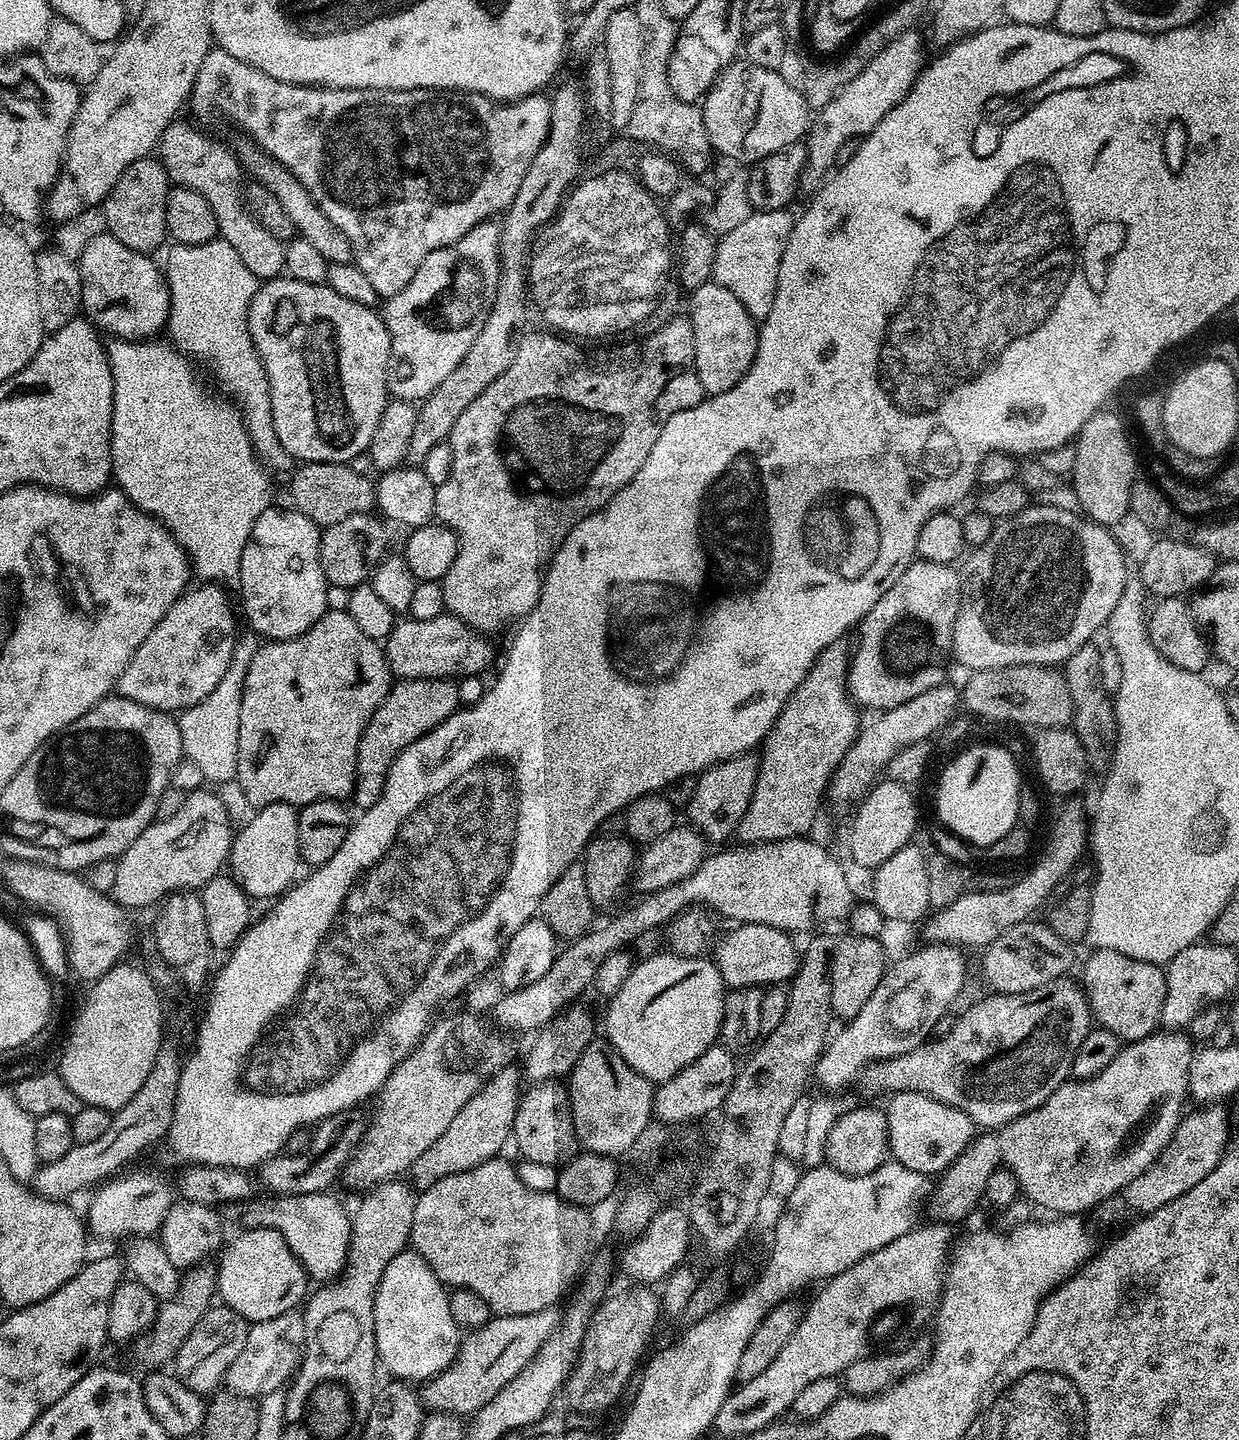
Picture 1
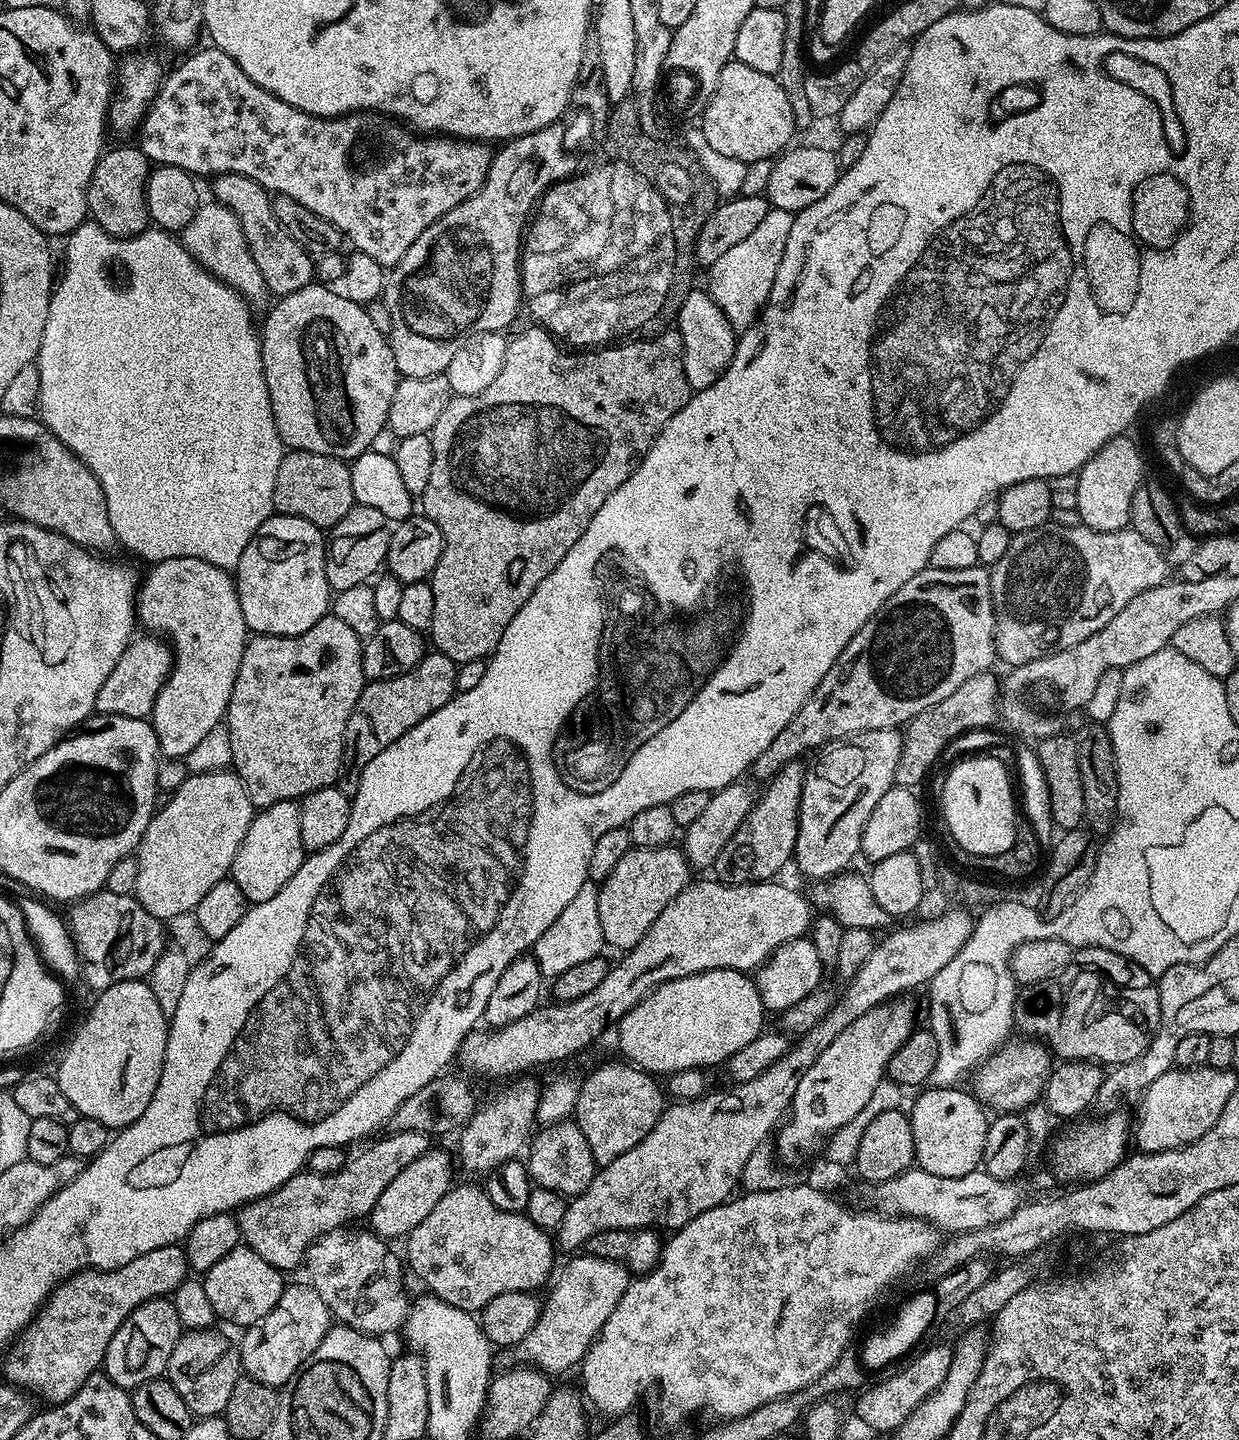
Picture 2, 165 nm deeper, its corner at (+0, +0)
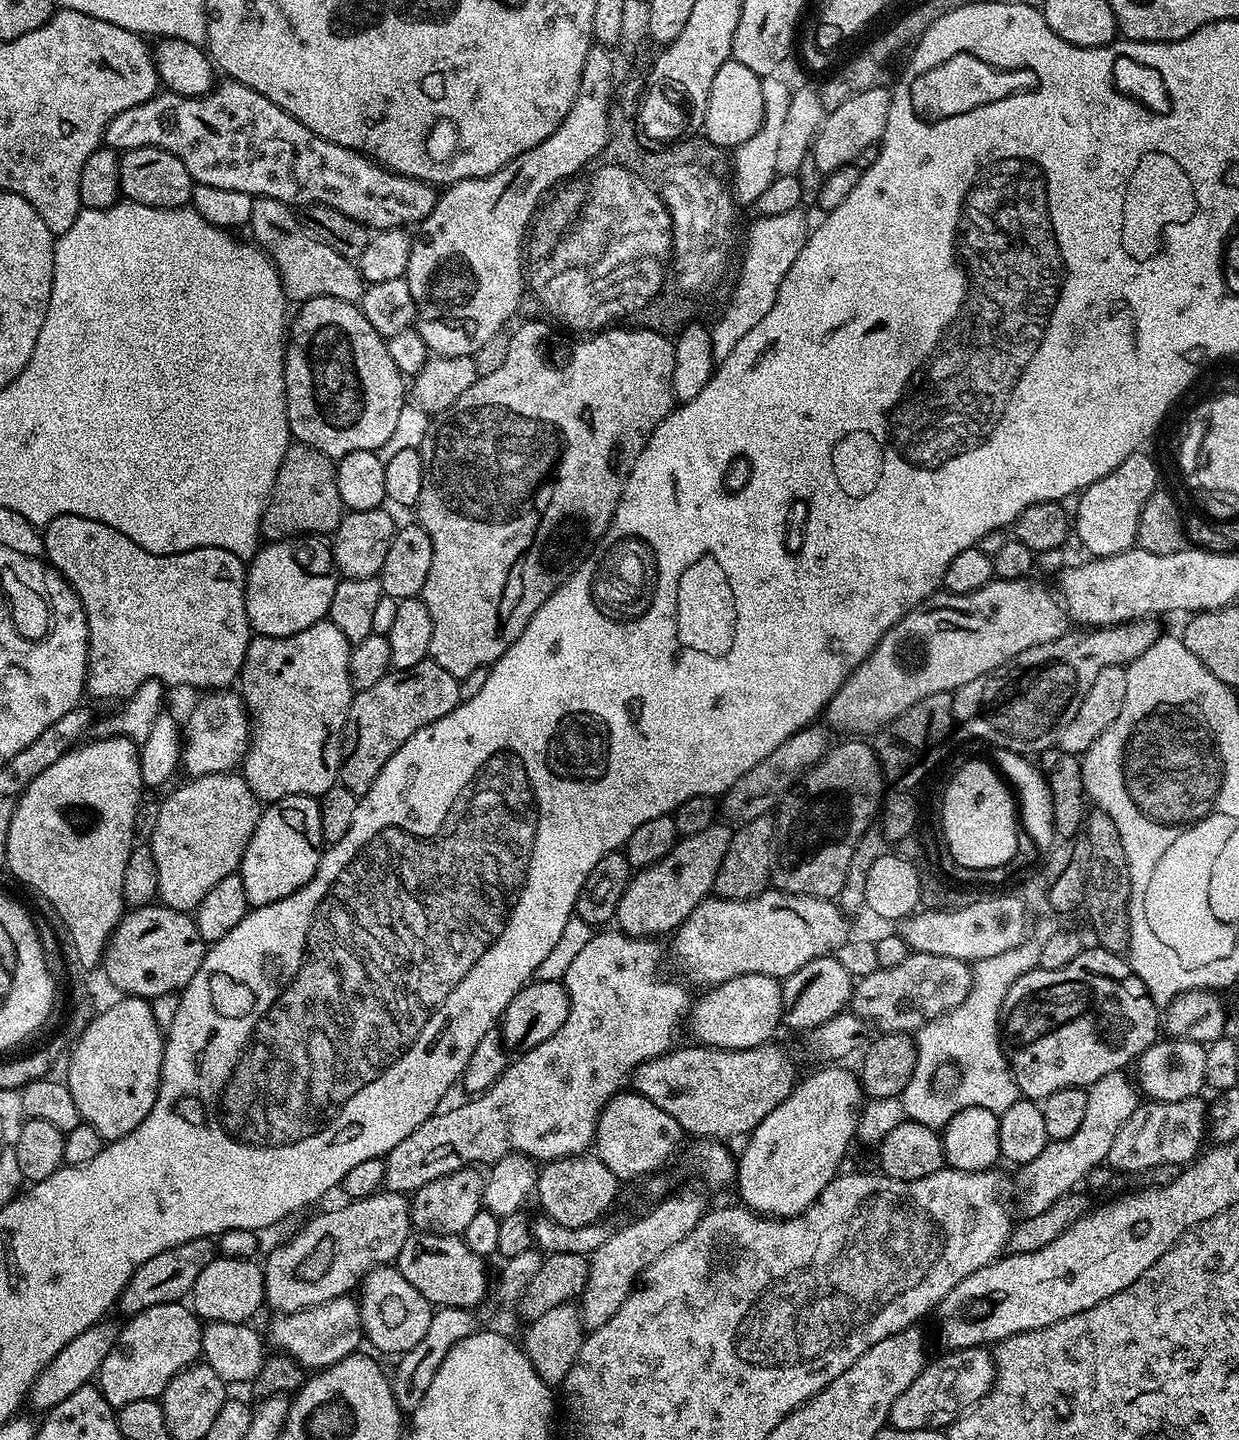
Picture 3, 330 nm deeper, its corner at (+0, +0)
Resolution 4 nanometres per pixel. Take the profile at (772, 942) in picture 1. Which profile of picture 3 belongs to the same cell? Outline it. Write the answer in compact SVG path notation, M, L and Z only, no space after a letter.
M835 955L819 956L806 962L806 966L794 970L794 974L783 977L783 1027L793 1028L797 1034L803 1034L814 1026L822 1026L822 1022L830 1022L834 1014L849 1007L853 983L854 977L846 970L846 966L842 966L842 962L836 960Z

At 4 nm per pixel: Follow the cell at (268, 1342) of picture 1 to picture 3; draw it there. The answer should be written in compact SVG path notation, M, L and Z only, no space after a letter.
M351 1295L339 1296L325 1304L303 1308L297 1312L285 1312L275 1317L272 1324L272 1340L279 1351L292 1357L306 1370L329 1368L334 1362L351 1356L365 1339L360 1305Z

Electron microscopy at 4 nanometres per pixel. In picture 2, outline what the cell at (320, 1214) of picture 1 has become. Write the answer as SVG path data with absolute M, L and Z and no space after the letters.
M342 1227L336 1231L327 1232L323 1238L317 1240L314 1245L308 1248L308 1252L305 1256L305 1267L308 1268L308 1277L309 1283L312 1285L318 1294L319 1297L322 1298L324 1302L326 1302L329 1308L332 1311L333 1317L340 1321L341 1323L345 1323L350 1325L352 1328L357 1329L360 1332L364 1332L368 1335L375 1335L375 1336L383 1336L382 1334L390 1334L394 1331L396 1333L403 1327L405 1321L408 1318L409 1313L412 1309L412 1300L411 1297L407 1296L402 1288L402 1278L400 1276L400 1264L402 1268L402 1262L400 1262L397 1256L389 1249L389 1243L382 1239L381 1237L377 1236L374 1232L365 1229L364 1230L354 1230L355 1228L349 1227Z

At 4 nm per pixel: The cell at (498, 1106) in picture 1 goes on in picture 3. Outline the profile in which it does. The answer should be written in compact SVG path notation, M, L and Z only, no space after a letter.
M381 1190L367 1196L361 1200L353 1200L351 1202L344 1202L341 1208L336 1208L333 1212L320 1212L313 1220L308 1220L296 1233L293 1234L292 1240L288 1240L285 1244L280 1244L272 1253L268 1256L268 1261L263 1261L262 1267L264 1269L264 1299L267 1307L273 1308L273 1313L283 1314L285 1312L297 1312L303 1308L309 1308L310 1306L318 1306L319 1304L325 1304L330 1302L334 1298L339 1296L349 1295L354 1289L361 1283L364 1277L372 1268L376 1265L391 1265L396 1259L396 1255L402 1250L402 1246L406 1242L408 1236L413 1235L414 1225L412 1223L412 1209L410 1207L410 1200L405 1193L402 1192L390 1192L387 1190Z

